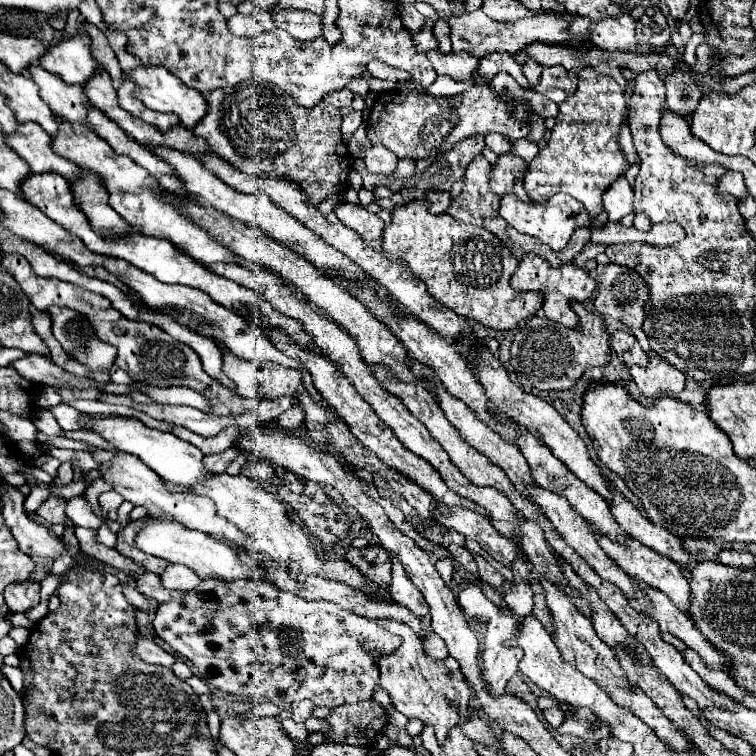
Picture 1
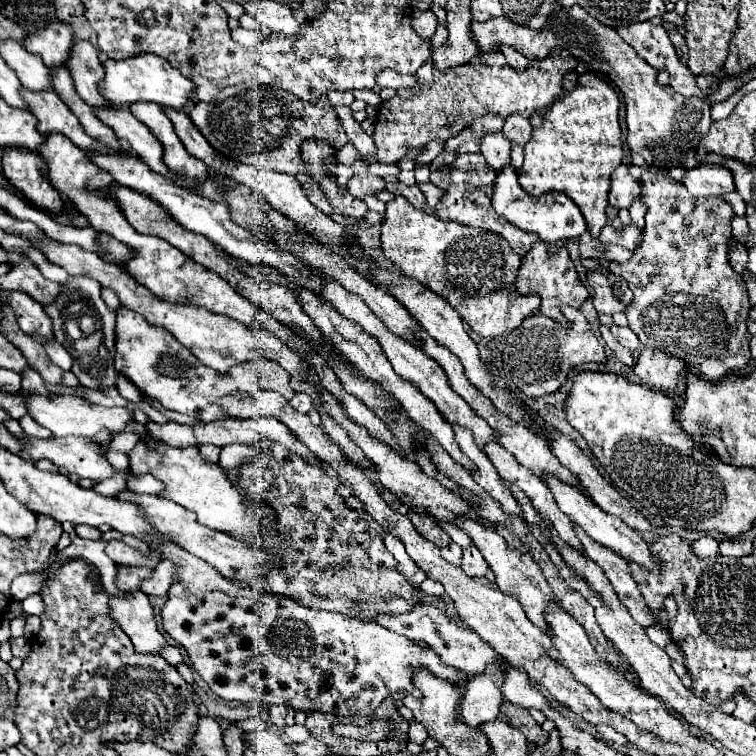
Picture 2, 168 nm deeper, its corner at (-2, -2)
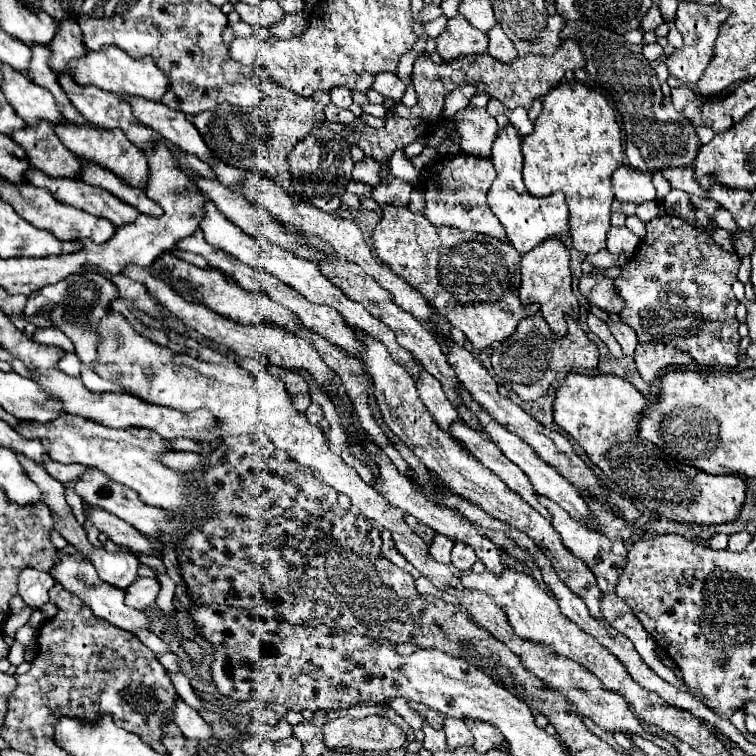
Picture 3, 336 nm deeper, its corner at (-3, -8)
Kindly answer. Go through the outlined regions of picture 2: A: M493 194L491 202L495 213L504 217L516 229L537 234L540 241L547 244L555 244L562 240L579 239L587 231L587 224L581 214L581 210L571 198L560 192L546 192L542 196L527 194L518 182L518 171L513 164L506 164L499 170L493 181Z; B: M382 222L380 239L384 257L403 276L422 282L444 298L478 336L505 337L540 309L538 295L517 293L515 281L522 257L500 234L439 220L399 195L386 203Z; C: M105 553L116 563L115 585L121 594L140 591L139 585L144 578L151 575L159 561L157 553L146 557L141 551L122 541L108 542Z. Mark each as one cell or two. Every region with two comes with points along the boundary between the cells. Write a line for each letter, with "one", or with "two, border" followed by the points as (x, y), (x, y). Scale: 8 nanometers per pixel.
A: one
B: one
C: two, border (116, 565), (147, 566), (151, 569)

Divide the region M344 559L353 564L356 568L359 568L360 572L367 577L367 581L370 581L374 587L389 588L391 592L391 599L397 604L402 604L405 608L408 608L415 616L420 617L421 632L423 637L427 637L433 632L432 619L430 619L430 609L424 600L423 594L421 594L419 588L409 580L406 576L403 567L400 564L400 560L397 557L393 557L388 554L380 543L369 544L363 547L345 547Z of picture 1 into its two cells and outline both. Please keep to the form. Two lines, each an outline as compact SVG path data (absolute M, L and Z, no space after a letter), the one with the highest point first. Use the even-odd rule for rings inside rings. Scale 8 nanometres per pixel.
M380 543L369 544L363 547L345 547L344 559L359 568L374 587L390 588L393 563L391 557Z
M392 555L390 557L393 563L391 570L392 582L389 588L391 599L397 604L404 605L415 616L420 617L422 636L426 638L433 632L429 606L419 588L406 576L400 560Z

